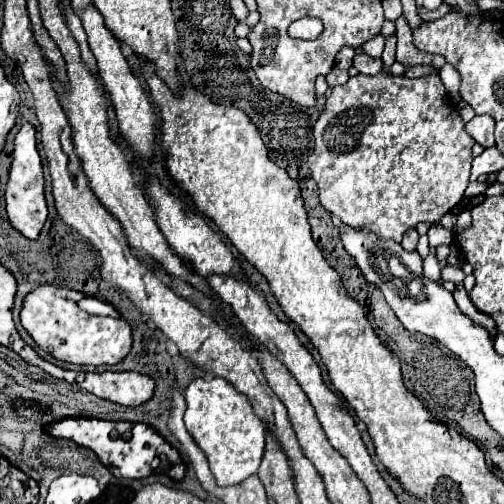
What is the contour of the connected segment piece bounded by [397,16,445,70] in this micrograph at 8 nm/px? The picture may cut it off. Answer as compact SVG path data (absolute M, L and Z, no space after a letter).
M403 16L397 18L397 62L401 62L403 66L431 66L435 70L441 70L445 64L443 56L431 56L425 54L421 50L417 50L413 46L411 40L411 28L409 24L403 20Z

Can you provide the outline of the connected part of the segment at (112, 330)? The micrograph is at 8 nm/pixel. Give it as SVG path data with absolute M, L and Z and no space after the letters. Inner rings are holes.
M39 286L31 292L21 310L21 324L39 348L49 352L55 360L71 362L79 366L101 366L119 364L131 350L133 338L131 328L123 318L93 316L79 310L79 300L85 298L83 292L75 292L61 286Z

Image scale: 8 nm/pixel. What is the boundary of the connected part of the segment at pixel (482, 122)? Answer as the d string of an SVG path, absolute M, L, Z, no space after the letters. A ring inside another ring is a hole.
M481 114L481 116L473 116L467 124L465 124L467 134L479 142L483 148L495 146L495 138L493 138L493 130L495 130L495 120L489 114Z

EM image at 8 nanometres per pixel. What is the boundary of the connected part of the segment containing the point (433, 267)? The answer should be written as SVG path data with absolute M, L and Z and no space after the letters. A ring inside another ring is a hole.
M429 254L425 260L423 260L423 266L425 266L425 272L429 274L429 278L431 280L439 280L441 278L441 264L439 264L439 260L435 258L435 254Z

